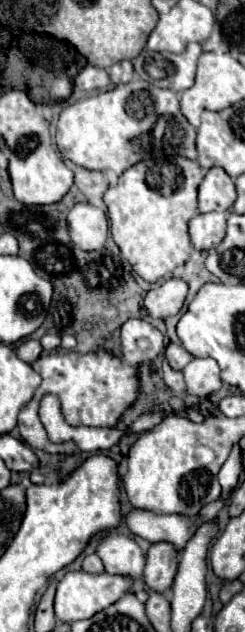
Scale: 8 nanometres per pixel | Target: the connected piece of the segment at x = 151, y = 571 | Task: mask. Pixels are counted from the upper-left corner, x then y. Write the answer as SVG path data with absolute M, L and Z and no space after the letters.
M156 542L146 552L144 580L154 592L166 592L176 576L180 552L170 542Z

